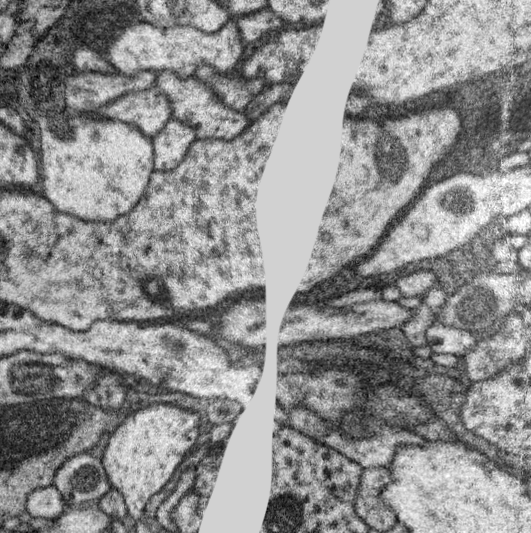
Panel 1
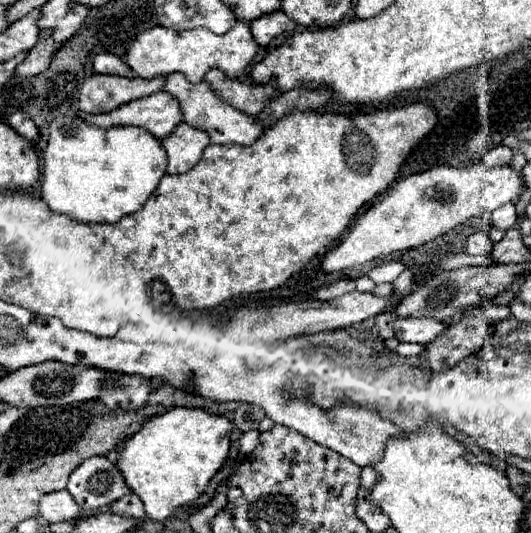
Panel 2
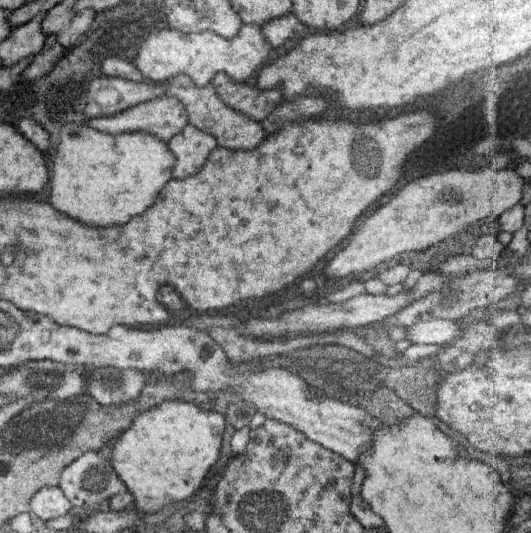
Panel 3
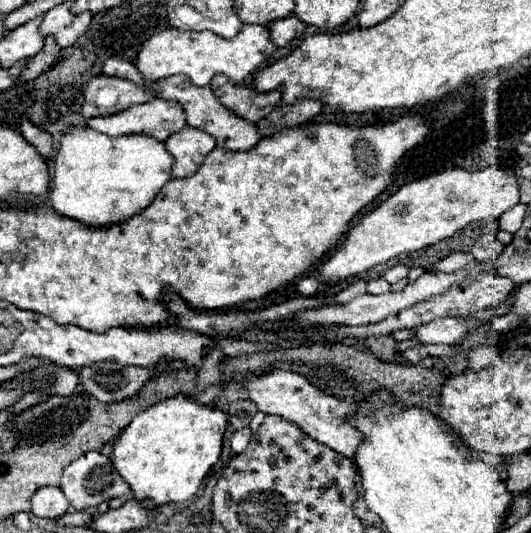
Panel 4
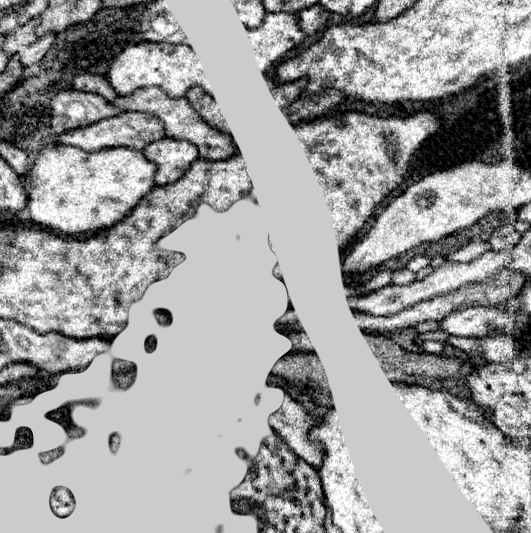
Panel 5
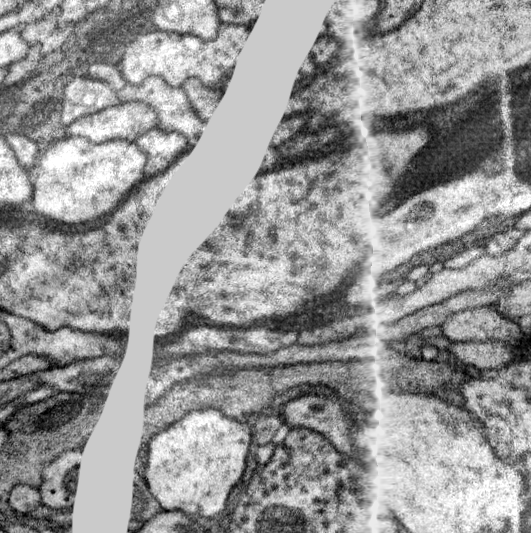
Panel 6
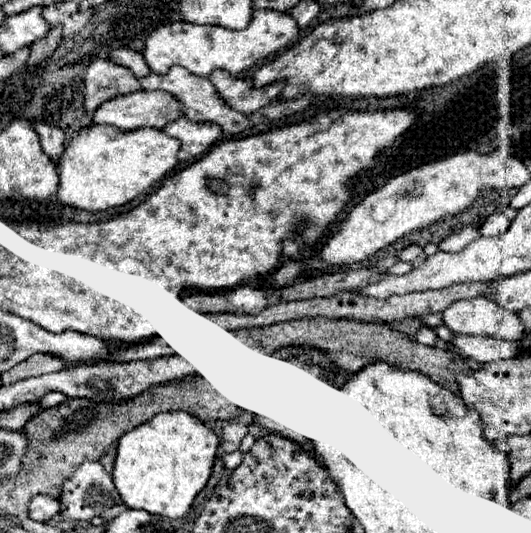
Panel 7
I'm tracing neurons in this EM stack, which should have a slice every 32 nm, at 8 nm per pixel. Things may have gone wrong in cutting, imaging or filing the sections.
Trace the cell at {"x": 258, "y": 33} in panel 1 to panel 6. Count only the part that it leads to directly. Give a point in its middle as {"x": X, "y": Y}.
{"x": 325, "y": 49}

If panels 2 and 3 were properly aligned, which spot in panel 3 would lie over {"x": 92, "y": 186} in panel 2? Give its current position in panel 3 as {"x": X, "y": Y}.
{"x": 100, "y": 189}

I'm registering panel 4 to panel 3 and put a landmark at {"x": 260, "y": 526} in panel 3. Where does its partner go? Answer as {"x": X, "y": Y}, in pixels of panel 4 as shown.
{"x": 260, "y": 526}

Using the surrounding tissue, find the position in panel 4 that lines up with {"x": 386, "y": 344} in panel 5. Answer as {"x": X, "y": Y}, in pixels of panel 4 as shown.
{"x": 366, "y": 354}

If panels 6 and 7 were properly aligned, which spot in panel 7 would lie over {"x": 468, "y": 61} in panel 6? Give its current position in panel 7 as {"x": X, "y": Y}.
{"x": 468, "y": 41}

